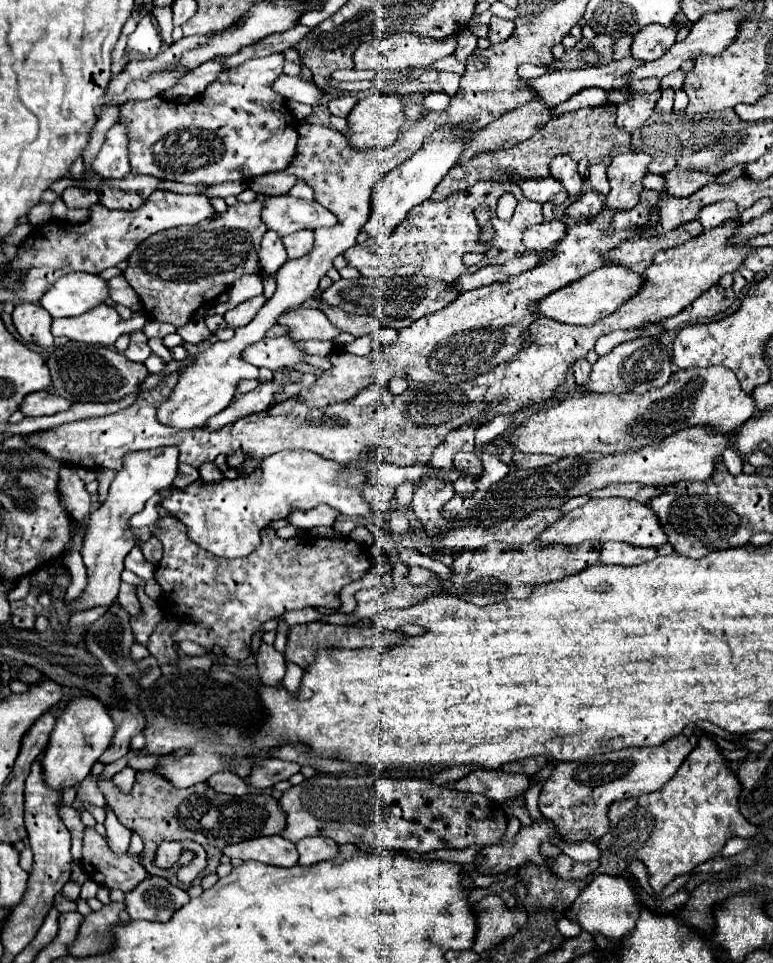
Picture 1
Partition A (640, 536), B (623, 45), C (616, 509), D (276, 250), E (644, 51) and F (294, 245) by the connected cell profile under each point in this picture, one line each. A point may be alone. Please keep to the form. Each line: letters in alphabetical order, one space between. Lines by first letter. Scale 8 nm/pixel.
A C
B
D
E
F

